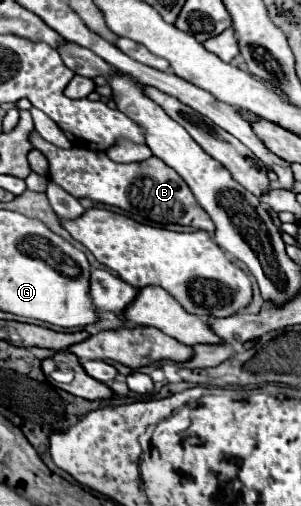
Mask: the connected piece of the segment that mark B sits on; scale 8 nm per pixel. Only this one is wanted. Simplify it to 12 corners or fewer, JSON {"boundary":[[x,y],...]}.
{"boundary":[[36,130],[50,180],[76,198],[128,210],[136,222],[214,222],[156,156],[118,164],[62,150]]}

